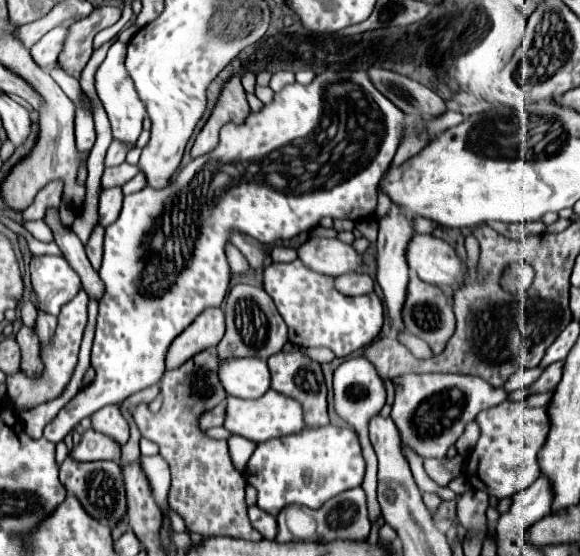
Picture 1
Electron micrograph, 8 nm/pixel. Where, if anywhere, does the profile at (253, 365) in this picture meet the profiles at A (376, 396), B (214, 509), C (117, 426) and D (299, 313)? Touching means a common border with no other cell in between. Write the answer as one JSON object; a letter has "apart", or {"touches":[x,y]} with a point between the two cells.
{"A":"apart","B":{"touches":[218,378]},"C":"apart","D":"apart"}

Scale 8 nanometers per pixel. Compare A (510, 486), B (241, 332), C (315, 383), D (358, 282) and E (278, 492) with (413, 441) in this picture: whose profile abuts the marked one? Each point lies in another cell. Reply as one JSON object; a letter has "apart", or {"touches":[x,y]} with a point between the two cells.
{"A":{"touches":[489,406]},"B":"apart","C":"apart","D":"apart","E":"apart"}

